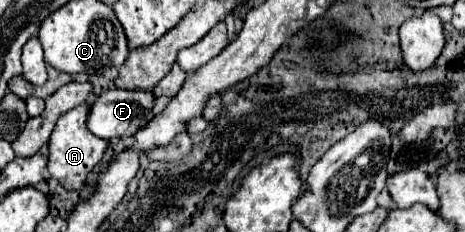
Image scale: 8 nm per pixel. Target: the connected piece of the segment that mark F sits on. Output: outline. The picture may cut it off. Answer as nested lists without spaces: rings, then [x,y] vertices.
[[[109,88],[107,92],[99,94],[93,102],[93,108],[89,112],[89,120],[87,120],[87,128],[103,138],[103,140],[111,140],[113,136],[121,138],[127,134],[135,134],[137,130],[145,128],[151,120],[153,120],[153,102],[155,96],[149,90],[121,90],[121,88]]]

